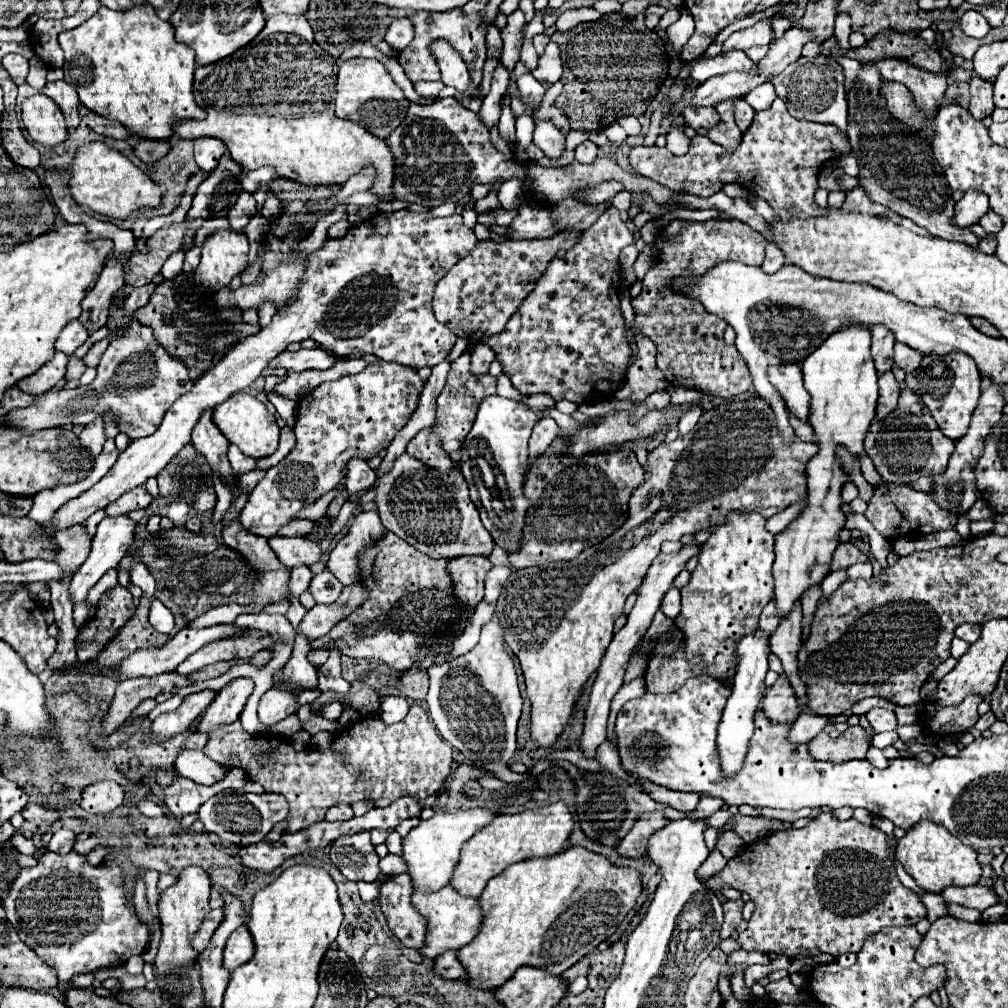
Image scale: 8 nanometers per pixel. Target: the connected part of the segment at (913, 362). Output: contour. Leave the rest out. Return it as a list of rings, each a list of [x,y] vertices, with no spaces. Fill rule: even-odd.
[[[904,343],[894,345],[894,365],[904,369],[906,373],[916,371],[916,367],[920,367],[920,359],[922,359],[922,355],[918,351],[914,351],[912,347],[908,347]]]

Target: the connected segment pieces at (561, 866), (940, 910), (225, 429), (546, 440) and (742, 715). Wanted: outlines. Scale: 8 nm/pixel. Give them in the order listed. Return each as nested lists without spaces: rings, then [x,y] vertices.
[[[570,847],[552,857],[532,857],[512,863],[500,875],[490,879],[478,897],[484,911],[484,923],[480,933],[458,951],[458,959],[468,971],[468,981],[482,989],[500,987],[522,965],[544,967],[548,973],[560,975],[584,955],[592,953],[618,929],[640,893],[642,873],[638,869],[618,867],[604,855],[586,847]]]
[[[924,893],[922,903],[924,903],[924,905],[926,905],[926,909],[928,909],[928,917],[926,917],[926,919],[928,919],[930,923],[934,923],[936,919],[940,919],[940,917],[948,915],[946,901],[944,901],[940,895],[934,895],[934,893]]]
[[[246,391],[232,393],[224,403],[216,405],[212,419],[214,419],[214,425],[226,435],[226,439],[230,443],[238,445],[244,455],[260,459],[260,457],[272,455],[278,447],[280,427],[276,425],[276,417],[272,413],[268,413],[266,405],[260,399],[256,399],[254,395],[250,395]]]
[[[542,419],[540,425],[534,425],[532,437],[530,437],[530,457],[532,459],[528,459],[528,467],[526,467],[524,475],[530,471],[532,463],[536,463],[534,457],[538,457],[538,453],[542,455],[550,447],[550,443],[556,439],[558,433],[560,433],[560,427],[556,425],[554,419]]]
[[[758,629],[750,635],[744,635],[738,641],[736,647],[736,675],[734,675],[734,685],[732,685],[732,695],[728,697],[728,703],[722,713],[722,721],[718,725],[718,751],[720,751],[720,761],[722,761],[722,771],[724,775],[734,775],[744,761],[744,755],[748,751],[748,741],[754,733],[754,713],[758,709],[758,703],[766,691],[764,677],[768,673],[768,635]]]

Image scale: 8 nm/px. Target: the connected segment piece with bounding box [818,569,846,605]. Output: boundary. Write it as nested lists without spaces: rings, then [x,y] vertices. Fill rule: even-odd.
[[[844,569],[828,573],[828,575],[826,575],[826,579],[822,581],[822,597],[820,597],[818,605],[820,605],[824,599],[828,599],[828,597],[830,597],[830,593],[834,593],[834,591],[844,583],[844,581],[846,581],[846,571],[844,571]]]

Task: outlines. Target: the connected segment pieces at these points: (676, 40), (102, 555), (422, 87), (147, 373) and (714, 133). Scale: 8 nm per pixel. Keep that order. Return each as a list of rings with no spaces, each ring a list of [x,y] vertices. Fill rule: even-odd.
[[[686,10],[681,12],[680,18],[668,27],[668,39],[672,41],[672,45],[676,47],[676,53],[680,53],[683,45],[688,41],[693,34],[695,22],[690,13]]]
[[[128,513],[116,515],[116,517],[108,515],[108,517],[104,517],[104,519],[98,523],[98,531],[96,531],[96,535],[94,535],[94,539],[92,539],[92,551],[90,551],[88,559],[82,563],[80,571],[76,571],[76,575],[72,577],[72,583],[70,583],[70,587],[68,587],[68,597],[70,597],[72,605],[84,603],[88,591],[98,583],[98,579],[100,579],[108,569],[112,569],[112,567],[116,567],[116,565],[120,563],[120,559],[124,557],[124,553],[128,551],[128,547],[130,547],[132,541],[134,541],[134,525],[136,525],[136,523],[130,519]]]
[[[416,81],[414,83],[414,89],[420,97],[438,97],[438,93],[444,89],[444,83],[442,81],[436,81],[436,83],[426,83],[426,81]]]
[[[156,283],[132,289],[132,293],[124,303],[124,311],[130,317],[130,323],[128,327],[122,327],[120,331],[110,335],[110,345],[104,351],[98,365],[98,375],[90,385],[76,389],[62,389],[62,391],[52,389],[40,395],[38,401],[30,407],[12,409],[6,417],[2,417],[2,421],[12,423],[14,427],[24,429],[26,433],[34,433],[46,427],[64,427],[76,423],[88,425],[94,419],[102,419],[106,413],[112,413],[118,431],[126,433],[132,441],[156,433],[168,407],[180,395],[188,393],[194,383],[190,379],[186,363],[170,355],[164,347],[160,347],[160,343],[156,343],[152,329],[144,327],[134,317],[134,313],[148,303],[154,289]]]
[[[728,99],[726,103],[718,103],[714,109],[720,115],[720,123],[712,129],[708,129],[708,139],[712,139],[714,143],[726,147],[726,149],[736,149],[742,133],[734,123],[734,111],[732,111],[732,103],[736,103],[736,99]]]

